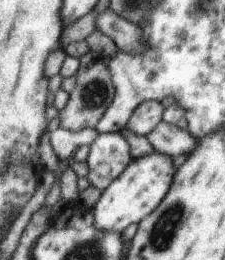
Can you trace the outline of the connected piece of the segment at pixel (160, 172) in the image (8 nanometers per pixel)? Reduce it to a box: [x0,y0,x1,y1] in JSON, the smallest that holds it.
[96,151,178,231]

